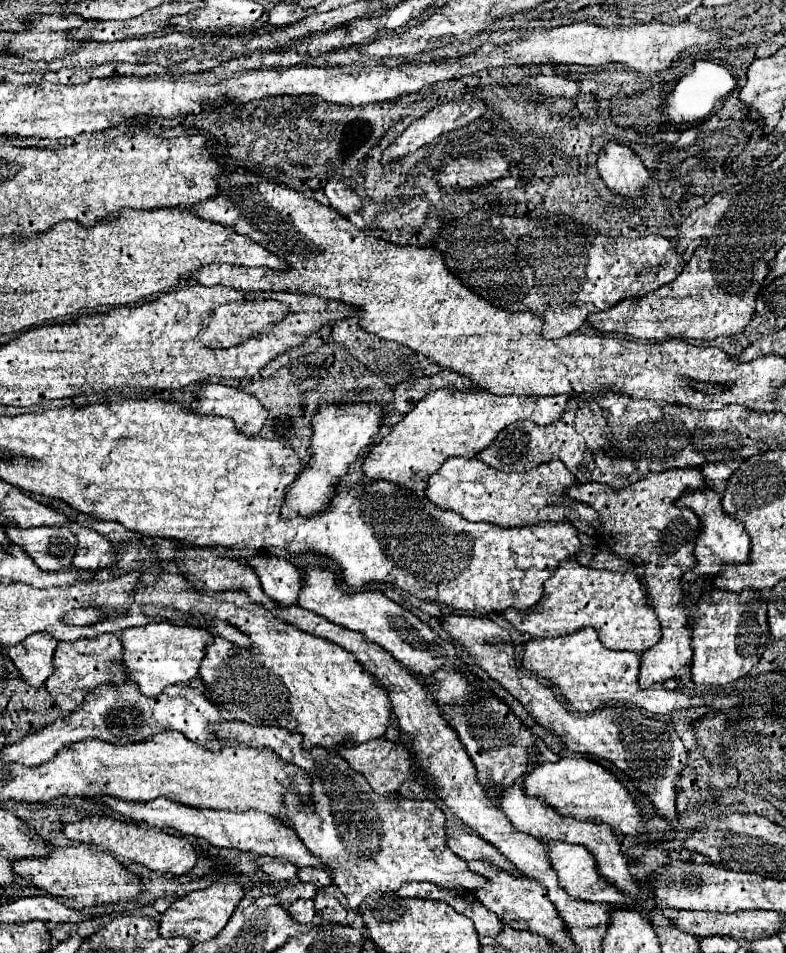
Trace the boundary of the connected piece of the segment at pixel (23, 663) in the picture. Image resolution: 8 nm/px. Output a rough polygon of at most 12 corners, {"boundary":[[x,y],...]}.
{"boundary":[[47,632],[7,648],[21,678],[43,688],[57,640]]}

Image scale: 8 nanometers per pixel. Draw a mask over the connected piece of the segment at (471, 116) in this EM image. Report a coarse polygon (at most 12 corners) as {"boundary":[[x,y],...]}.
{"boundary":[[483,102],[441,104],[415,120],[381,156],[387,166],[443,132],[469,126]]}

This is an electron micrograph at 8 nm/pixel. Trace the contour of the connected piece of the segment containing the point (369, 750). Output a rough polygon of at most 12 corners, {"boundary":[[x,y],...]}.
{"boundary":[[385,738],[339,754],[379,794],[413,778],[407,750]]}

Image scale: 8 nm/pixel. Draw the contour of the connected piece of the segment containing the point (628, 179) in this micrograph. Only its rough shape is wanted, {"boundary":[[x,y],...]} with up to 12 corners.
{"boundary":[[609,142],[597,170],[627,200],[643,196],[651,176],[627,146]]}

